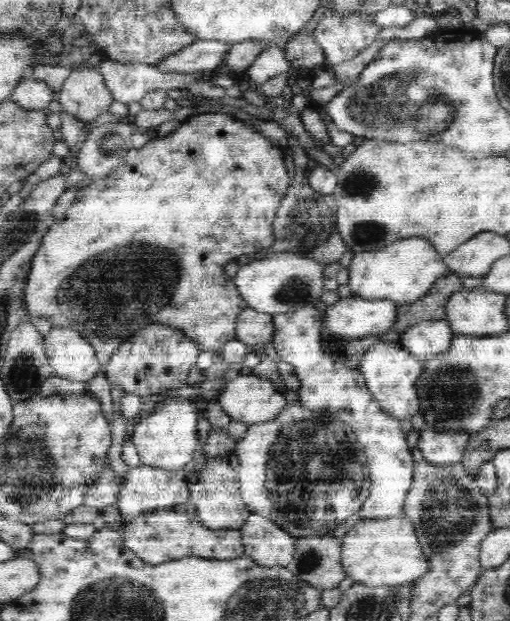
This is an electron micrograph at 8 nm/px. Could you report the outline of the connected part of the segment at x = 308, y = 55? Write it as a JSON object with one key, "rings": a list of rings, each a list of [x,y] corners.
{"rings":[[[298,32],[285,45],[286,59],[292,68],[313,68],[326,63],[325,49],[314,39],[312,34]]]}

